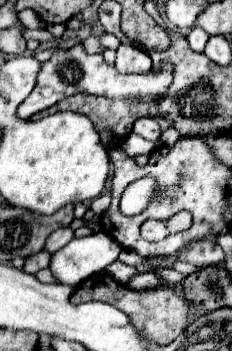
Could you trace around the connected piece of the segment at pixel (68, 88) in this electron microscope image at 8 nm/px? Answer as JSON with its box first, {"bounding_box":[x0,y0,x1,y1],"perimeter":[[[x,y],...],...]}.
{"bounding_box":[18,44,172,118],"perimeter":[[[76,44],[68,50],[56,50],[48,62],[42,64],[38,82],[30,96],[20,104],[18,116],[30,118],[36,112],[42,112],[56,102],[74,96],[74,94],[92,94],[104,98],[138,98],[138,100],[158,100],[172,84],[172,64],[162,64],[158,70],[150,70],[148,74],[120,74],[114,66],[106,64],[102,54],[86,54],[82,44]]]}

